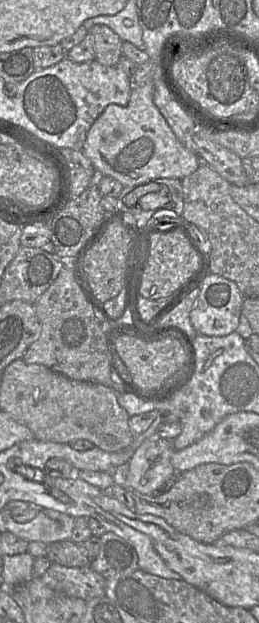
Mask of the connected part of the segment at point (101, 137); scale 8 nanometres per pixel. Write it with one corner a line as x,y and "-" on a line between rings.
147,82
140,87
133,88
126,106
109,104
92,124
81,150
91,160
98,175
111,176
123,186
138,186
158,178
182,180
201,165
198,155
187,149
177,139
166,119
154,104
153,94
154,82

